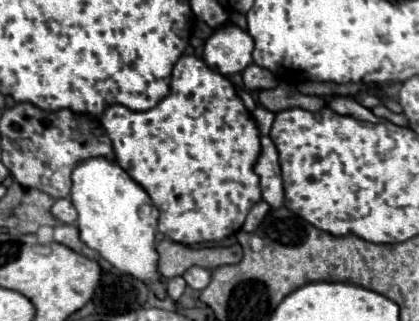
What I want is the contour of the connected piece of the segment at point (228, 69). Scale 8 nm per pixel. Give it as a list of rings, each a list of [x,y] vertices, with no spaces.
[[[227,23],[205,41],[203,61],[211,69],[217,69],[221,75],[235,75],[251,65],[251,53],[253,39],[249,33],[241,31],[233,23]]]

